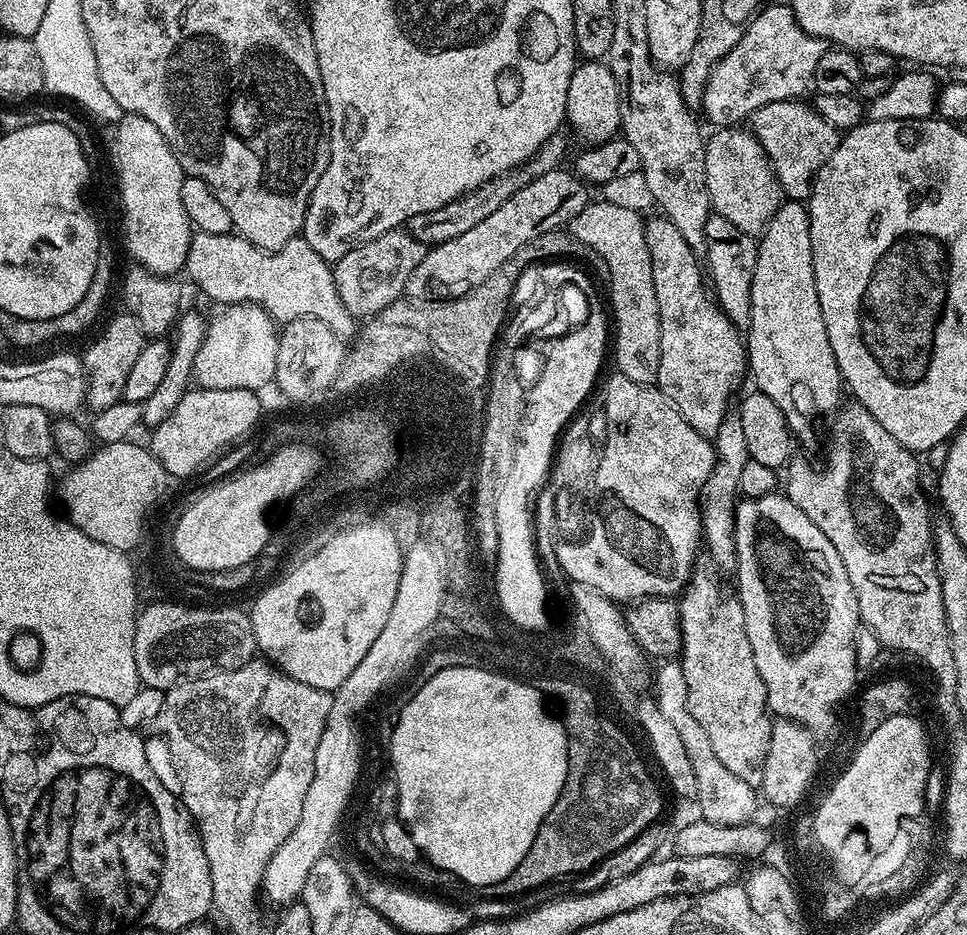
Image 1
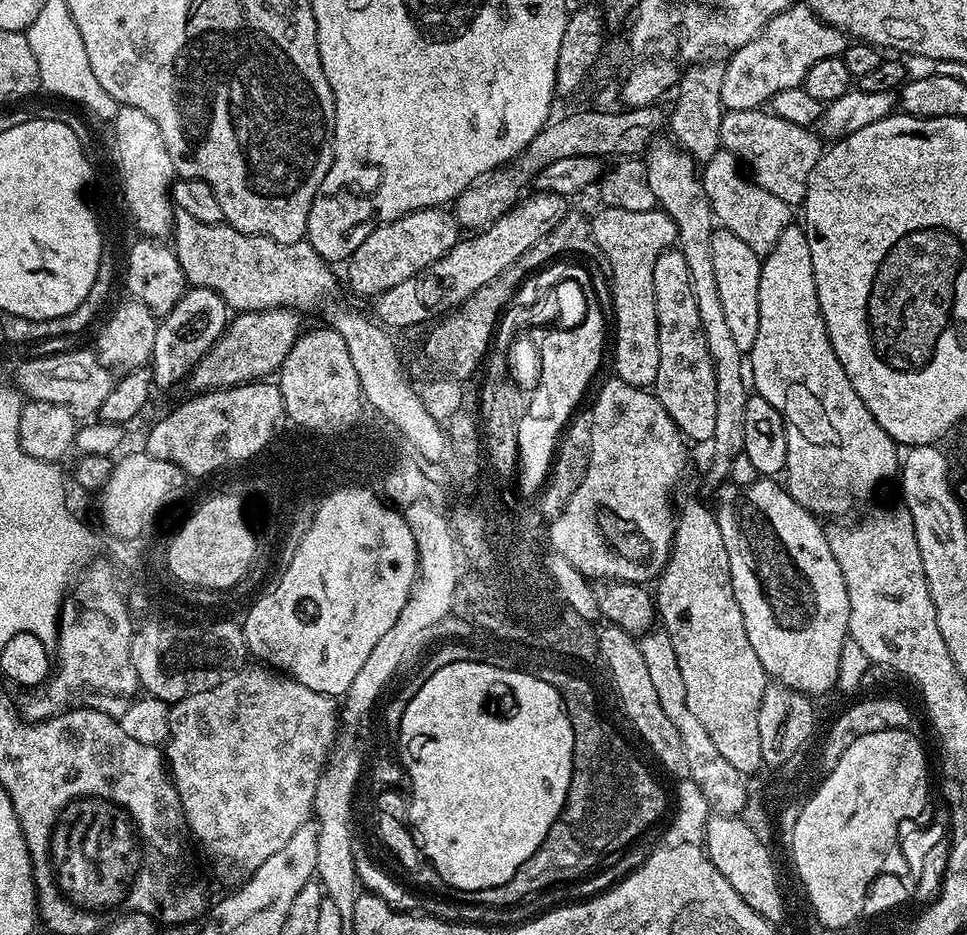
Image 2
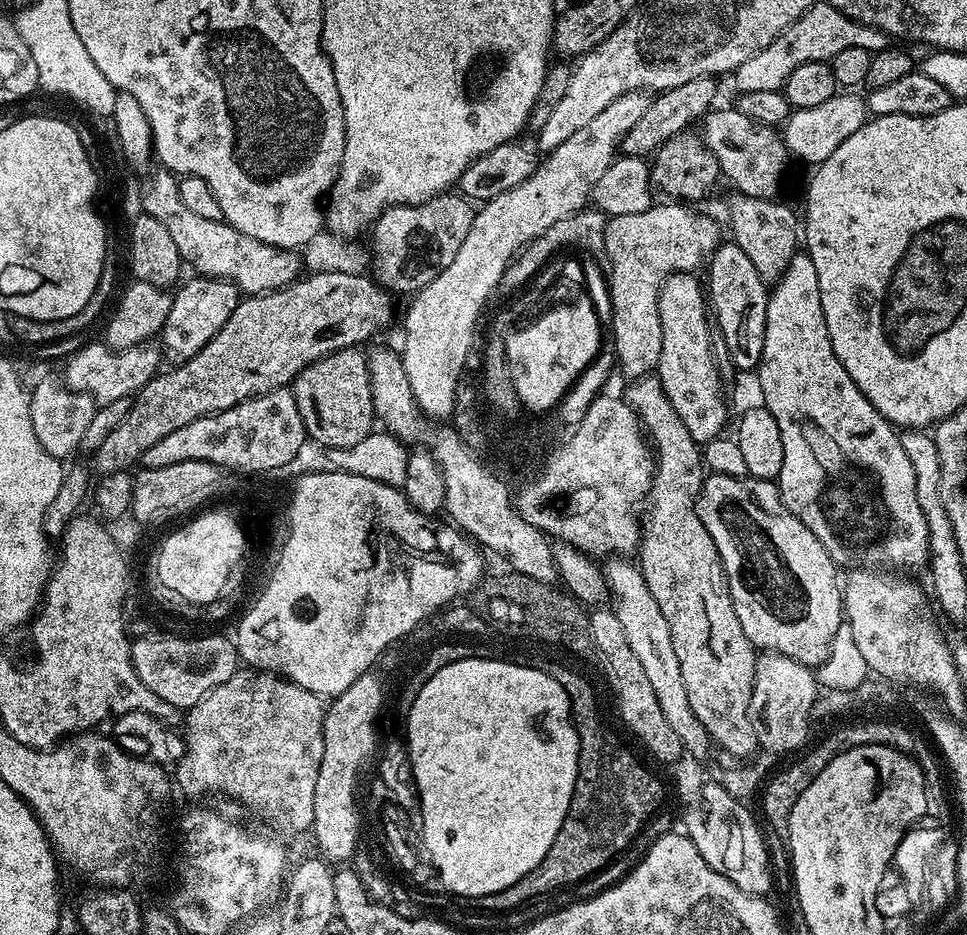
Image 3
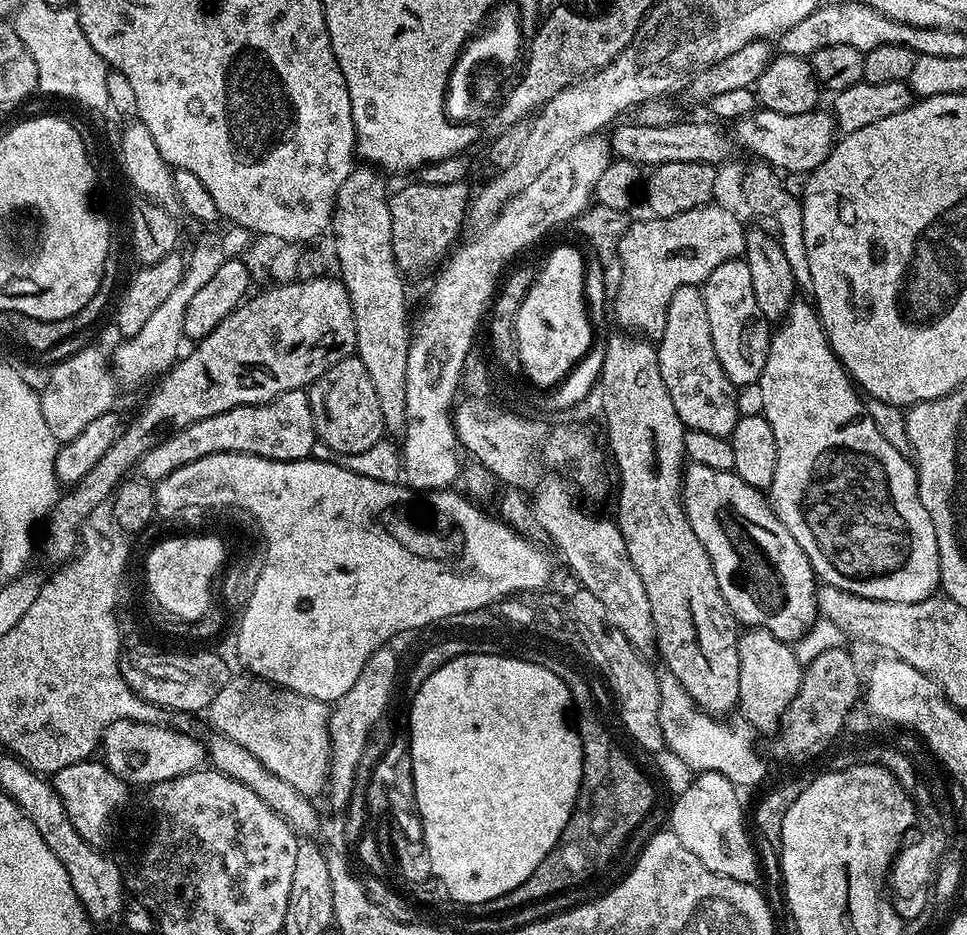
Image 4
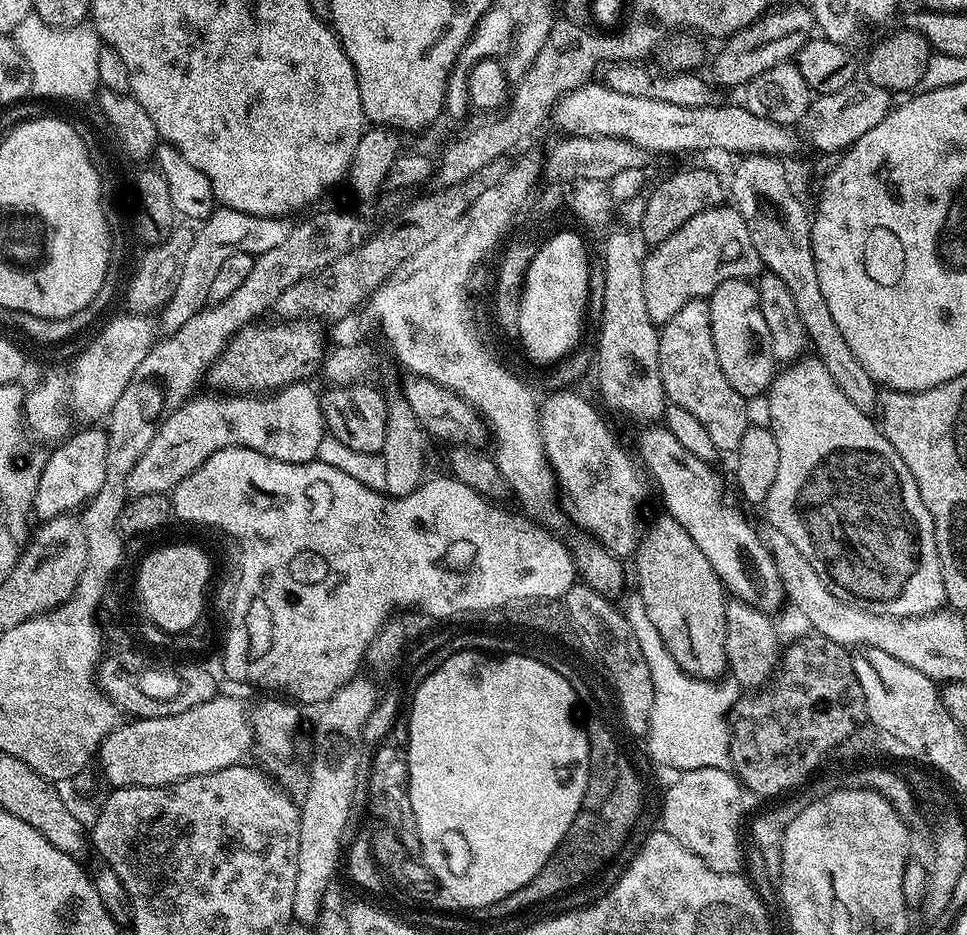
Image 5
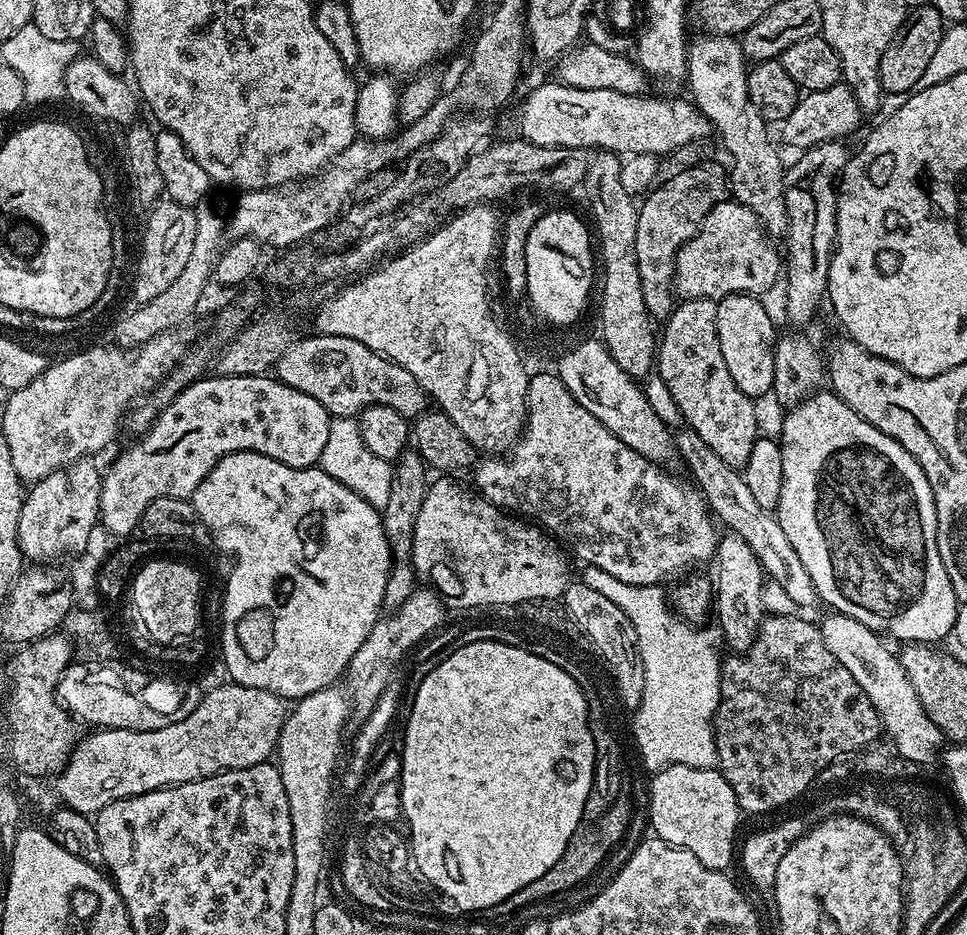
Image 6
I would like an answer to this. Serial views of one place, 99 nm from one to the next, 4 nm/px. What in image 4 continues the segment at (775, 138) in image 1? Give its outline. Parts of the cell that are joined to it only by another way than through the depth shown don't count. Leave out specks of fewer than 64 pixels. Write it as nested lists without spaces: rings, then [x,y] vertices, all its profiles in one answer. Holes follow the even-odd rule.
[[[696,120],[693,124],[673,122],[661,125],[659,128],[639,122],[624,123],[617,123],[611,129],[612,136],[610,135],[613,157],[621,160],[629,160],[641,166],[655,166],[666,162],[694,162],[695,160],[699,164],[720,166],[728,156],[728,136],[720,129],[723,127],[716,122],[711,122],[712,124],[707,124],[704,120]]]

